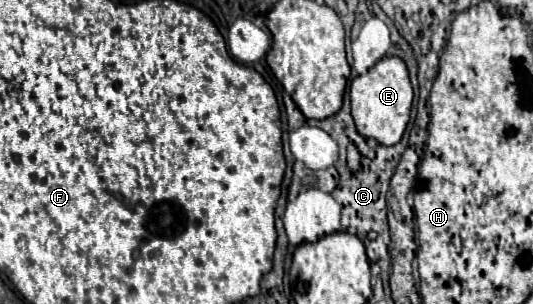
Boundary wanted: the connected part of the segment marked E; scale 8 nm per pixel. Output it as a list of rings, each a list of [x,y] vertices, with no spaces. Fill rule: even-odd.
[[[389,56],[379,60],[367,74],[357,76],[351,82],[351,114],[357,126],[357,132],[363,138],[373,138],[383,146],[393,146],[401,140],[407,122],[411,118],[411,102],[413,88],[409,82],[409,74],[405,62],[397,56]]]

